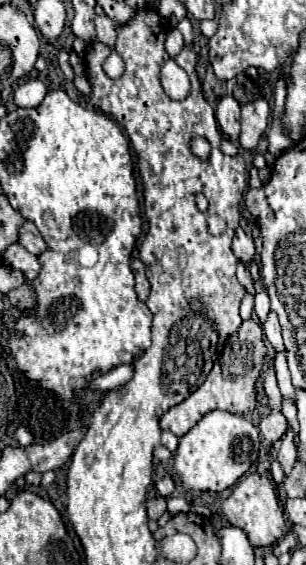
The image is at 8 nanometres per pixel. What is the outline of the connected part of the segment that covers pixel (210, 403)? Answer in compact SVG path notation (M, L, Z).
M254 317L242 321L240 329L226 339L224 349L222 349L220 357L216 359L216 363L214 363L210 375L206 377L206 381L188 399L184 399L180 405L176 405L168 413L164 413L162 419L160 419L160 427L172 431L178 437L182 437L208 411L214 411L214 409L224 409L224 411L248 417L256 407L256 389L254 389L254 385L256 385L256 381L260 379L260 375L266 367L266 357L268 357L268 347L266 347L266 341L264 341L260 321L254 319Z

